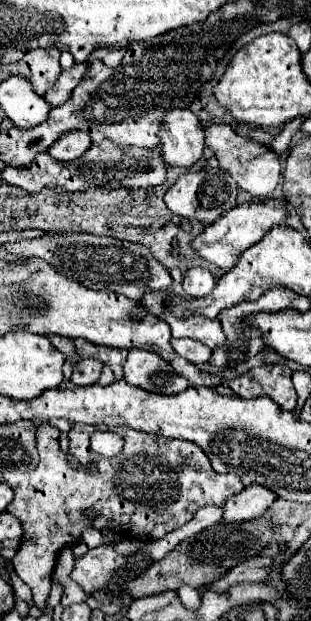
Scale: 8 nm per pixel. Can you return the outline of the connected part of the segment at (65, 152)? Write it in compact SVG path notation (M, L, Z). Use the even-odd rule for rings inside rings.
M70 131L68 135L62 135L50 149L48 153L56 159L56 161L76 161L80 155L84 155L84 151L88 151L88 147L92 145L92 141L88 139L88 133L84 131Z

